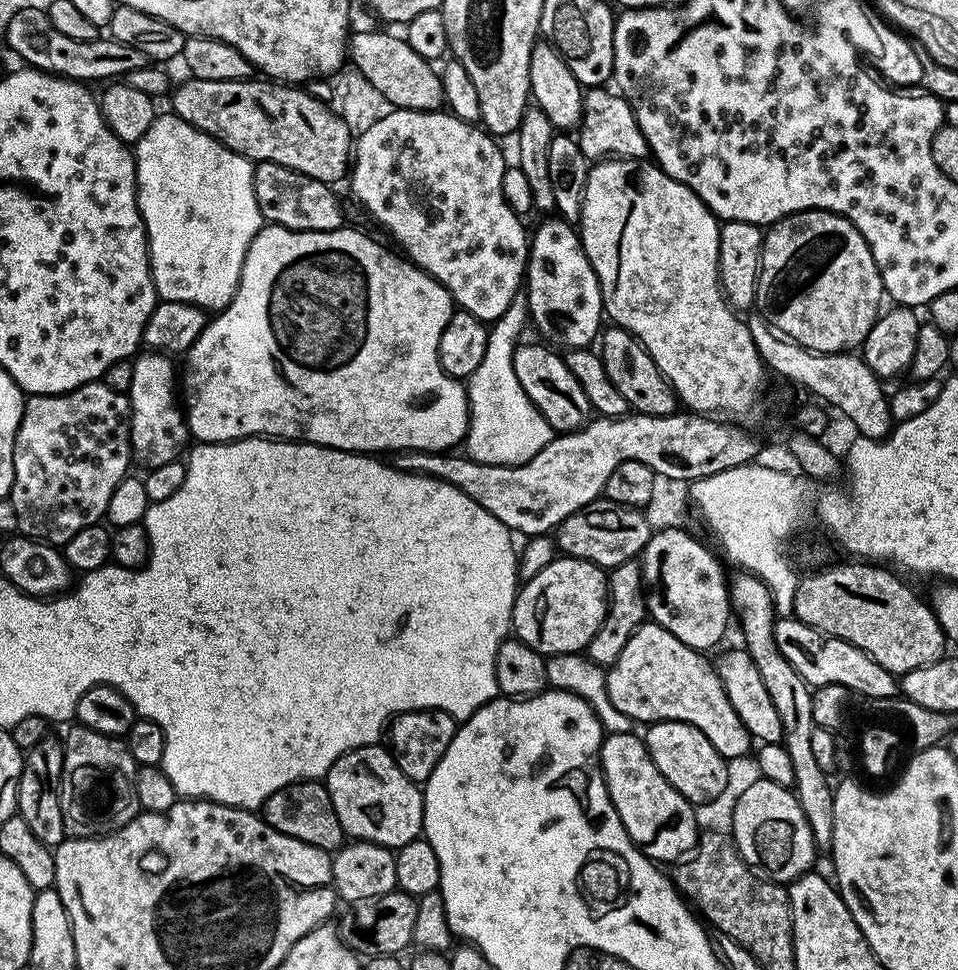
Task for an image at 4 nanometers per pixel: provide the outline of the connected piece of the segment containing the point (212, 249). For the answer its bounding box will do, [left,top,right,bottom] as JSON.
[134,114,262,310]

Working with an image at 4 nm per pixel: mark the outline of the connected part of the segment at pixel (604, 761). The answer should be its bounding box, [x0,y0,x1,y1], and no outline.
[600,731,698,862]

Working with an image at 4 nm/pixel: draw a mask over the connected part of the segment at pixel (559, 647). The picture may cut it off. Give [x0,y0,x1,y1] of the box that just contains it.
[510,555,608,658]

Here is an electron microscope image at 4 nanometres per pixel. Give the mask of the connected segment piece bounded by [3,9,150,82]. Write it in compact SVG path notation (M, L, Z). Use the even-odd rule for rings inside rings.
M42 9L19 10L18 14L8 19L3 28L4 40L8 43L9 50L14 55L21 56L24 59L21 61L27 67L40 68L54 76L65 76L67 80L108 82L113 78L127 77L130 70L147 68L150 64L148 56L142 54L142 50L134 50L134 46L126 46L126 42L111 38L78 42L78 38L66 38L66 34L61 34L54 27L54 22L50 22L47 11Z

